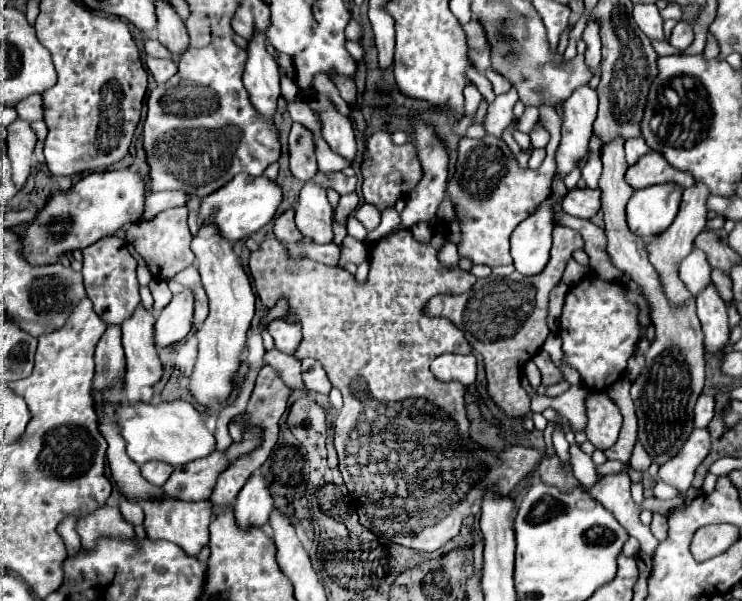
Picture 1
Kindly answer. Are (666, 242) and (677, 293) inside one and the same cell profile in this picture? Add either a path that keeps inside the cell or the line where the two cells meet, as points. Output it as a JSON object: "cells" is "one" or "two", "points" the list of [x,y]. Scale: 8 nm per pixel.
{"cells":"one","points":[[670,268]]}

